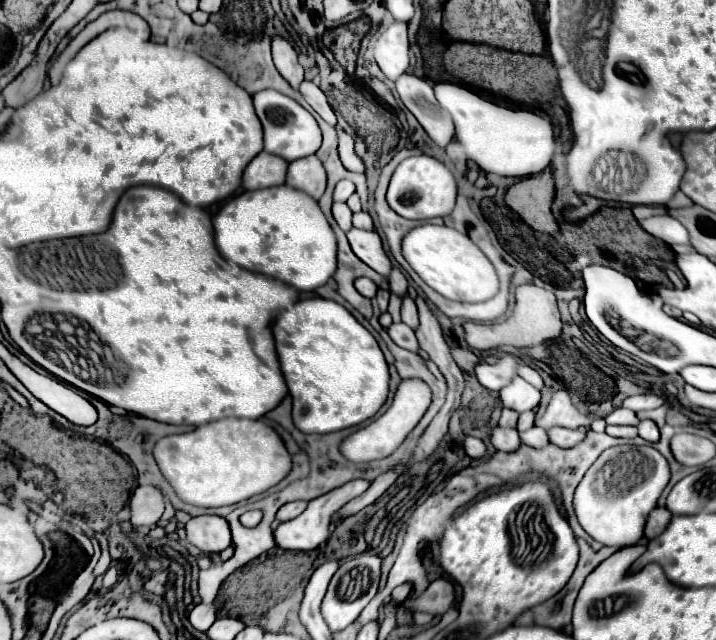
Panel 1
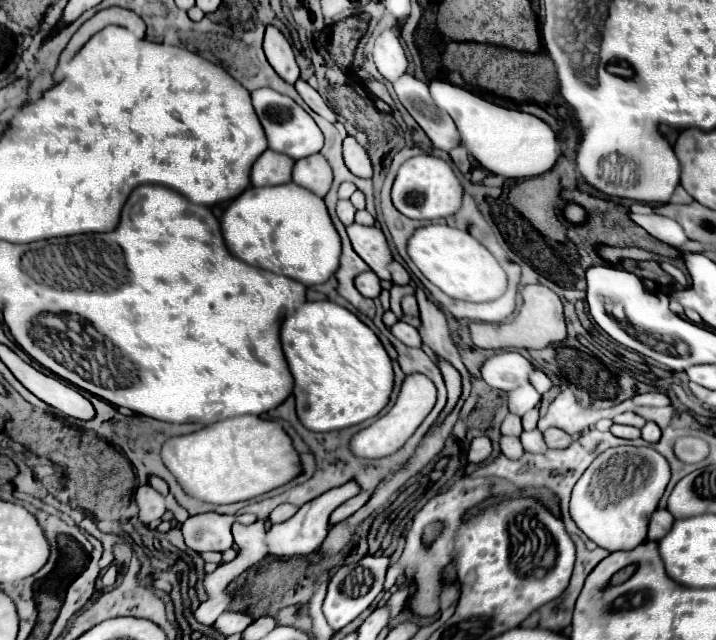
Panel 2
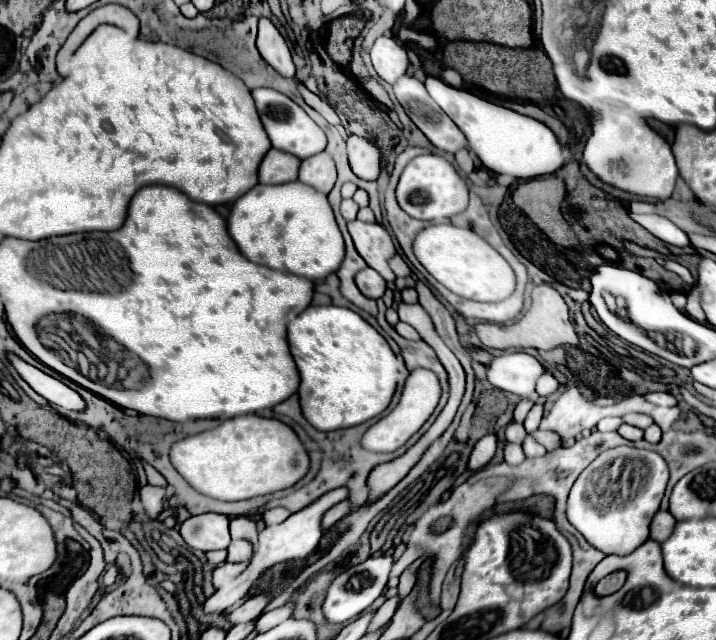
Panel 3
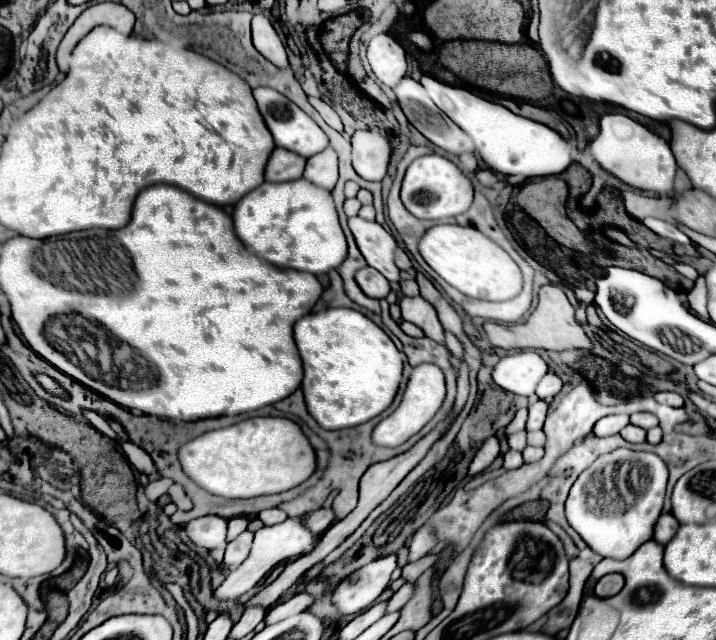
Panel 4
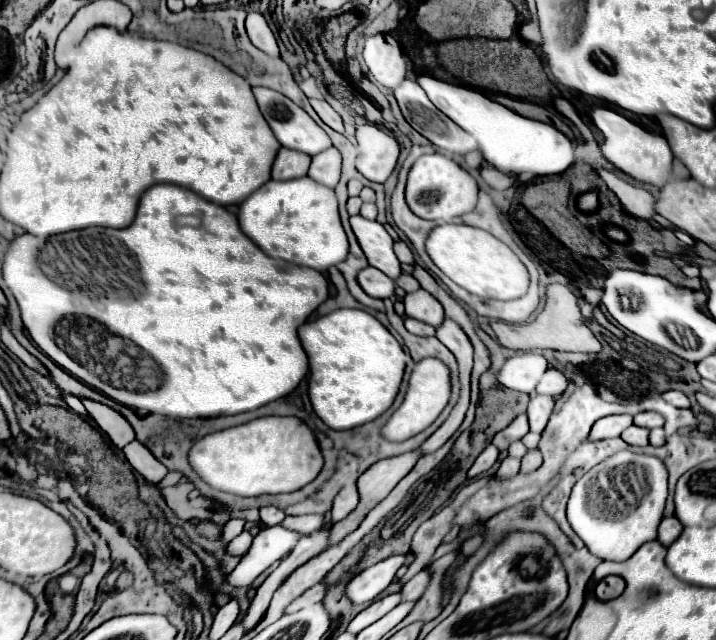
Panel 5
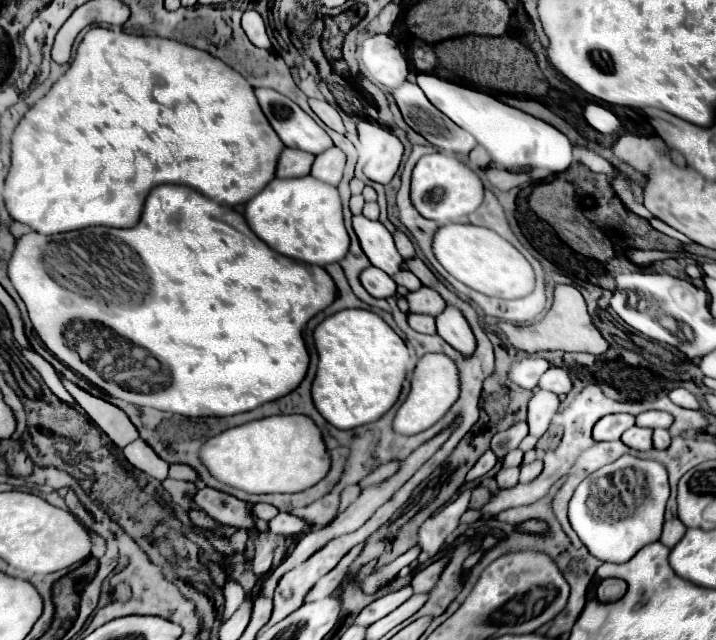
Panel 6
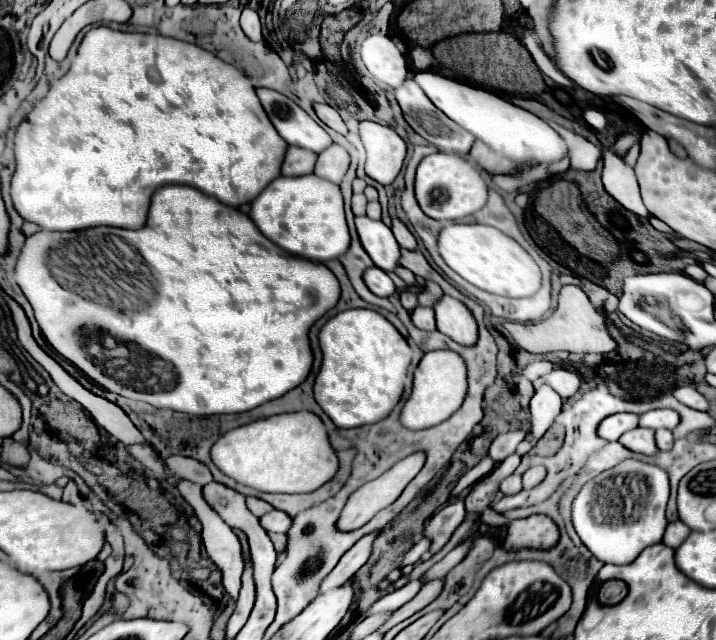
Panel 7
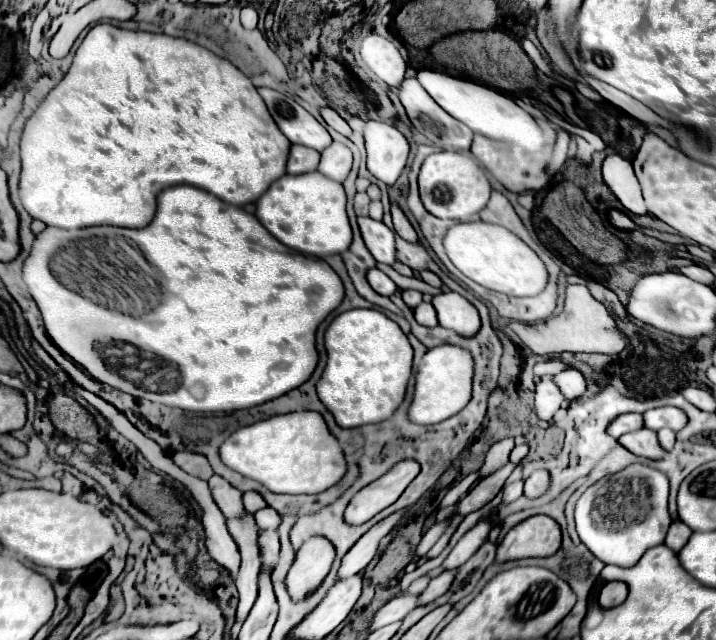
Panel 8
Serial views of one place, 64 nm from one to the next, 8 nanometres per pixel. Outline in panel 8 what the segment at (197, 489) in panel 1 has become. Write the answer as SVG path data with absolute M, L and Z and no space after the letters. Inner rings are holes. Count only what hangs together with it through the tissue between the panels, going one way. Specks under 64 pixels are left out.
M310 410L272 416L244 426L224 440L218 454L230 470L280 494L318 494L334 486L346 472L338 440L330 434L324 418Z

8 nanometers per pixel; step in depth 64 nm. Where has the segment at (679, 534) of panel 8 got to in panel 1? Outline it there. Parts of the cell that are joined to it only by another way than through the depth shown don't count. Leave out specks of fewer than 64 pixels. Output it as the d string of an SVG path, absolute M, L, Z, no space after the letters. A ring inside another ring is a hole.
M654 508L654 510L650 512L650 516L648 516L648 520L646 520L644 536L646 536L648 540L652 540L652 538L656 538L658 534L662 534L664 528L668 526L670 518L672 518L672 514L670 514L666 508Z

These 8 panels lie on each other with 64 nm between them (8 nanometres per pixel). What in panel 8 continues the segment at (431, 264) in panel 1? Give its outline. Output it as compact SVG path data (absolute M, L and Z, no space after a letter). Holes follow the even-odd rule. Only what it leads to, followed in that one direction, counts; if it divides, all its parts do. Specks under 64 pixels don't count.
M468 222L468 224L454 224L448 228L444 236L444 250L452 264L470 280L478 282L480 286L508 294L508 296L536 296L544 290L548 272L542 260L510 230L488 224L488 222Z

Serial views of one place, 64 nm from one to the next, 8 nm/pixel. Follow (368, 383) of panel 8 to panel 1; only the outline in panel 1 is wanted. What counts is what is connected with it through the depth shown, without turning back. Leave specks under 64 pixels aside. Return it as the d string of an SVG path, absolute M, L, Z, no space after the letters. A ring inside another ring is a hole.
M306 298L278 314L272 326L280 368L292 396L292 422L304 434L328 434L372 418L388 396L388 364L374 336L338 302Z

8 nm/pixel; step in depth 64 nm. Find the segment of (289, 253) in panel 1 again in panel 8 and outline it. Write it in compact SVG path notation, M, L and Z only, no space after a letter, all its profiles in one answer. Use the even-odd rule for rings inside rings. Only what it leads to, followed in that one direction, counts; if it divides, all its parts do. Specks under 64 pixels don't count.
M308 172L300 176L286 174L276 180L256 202L256 218L284 246L316 258L342 254L352 242L344 188L320 172Z

